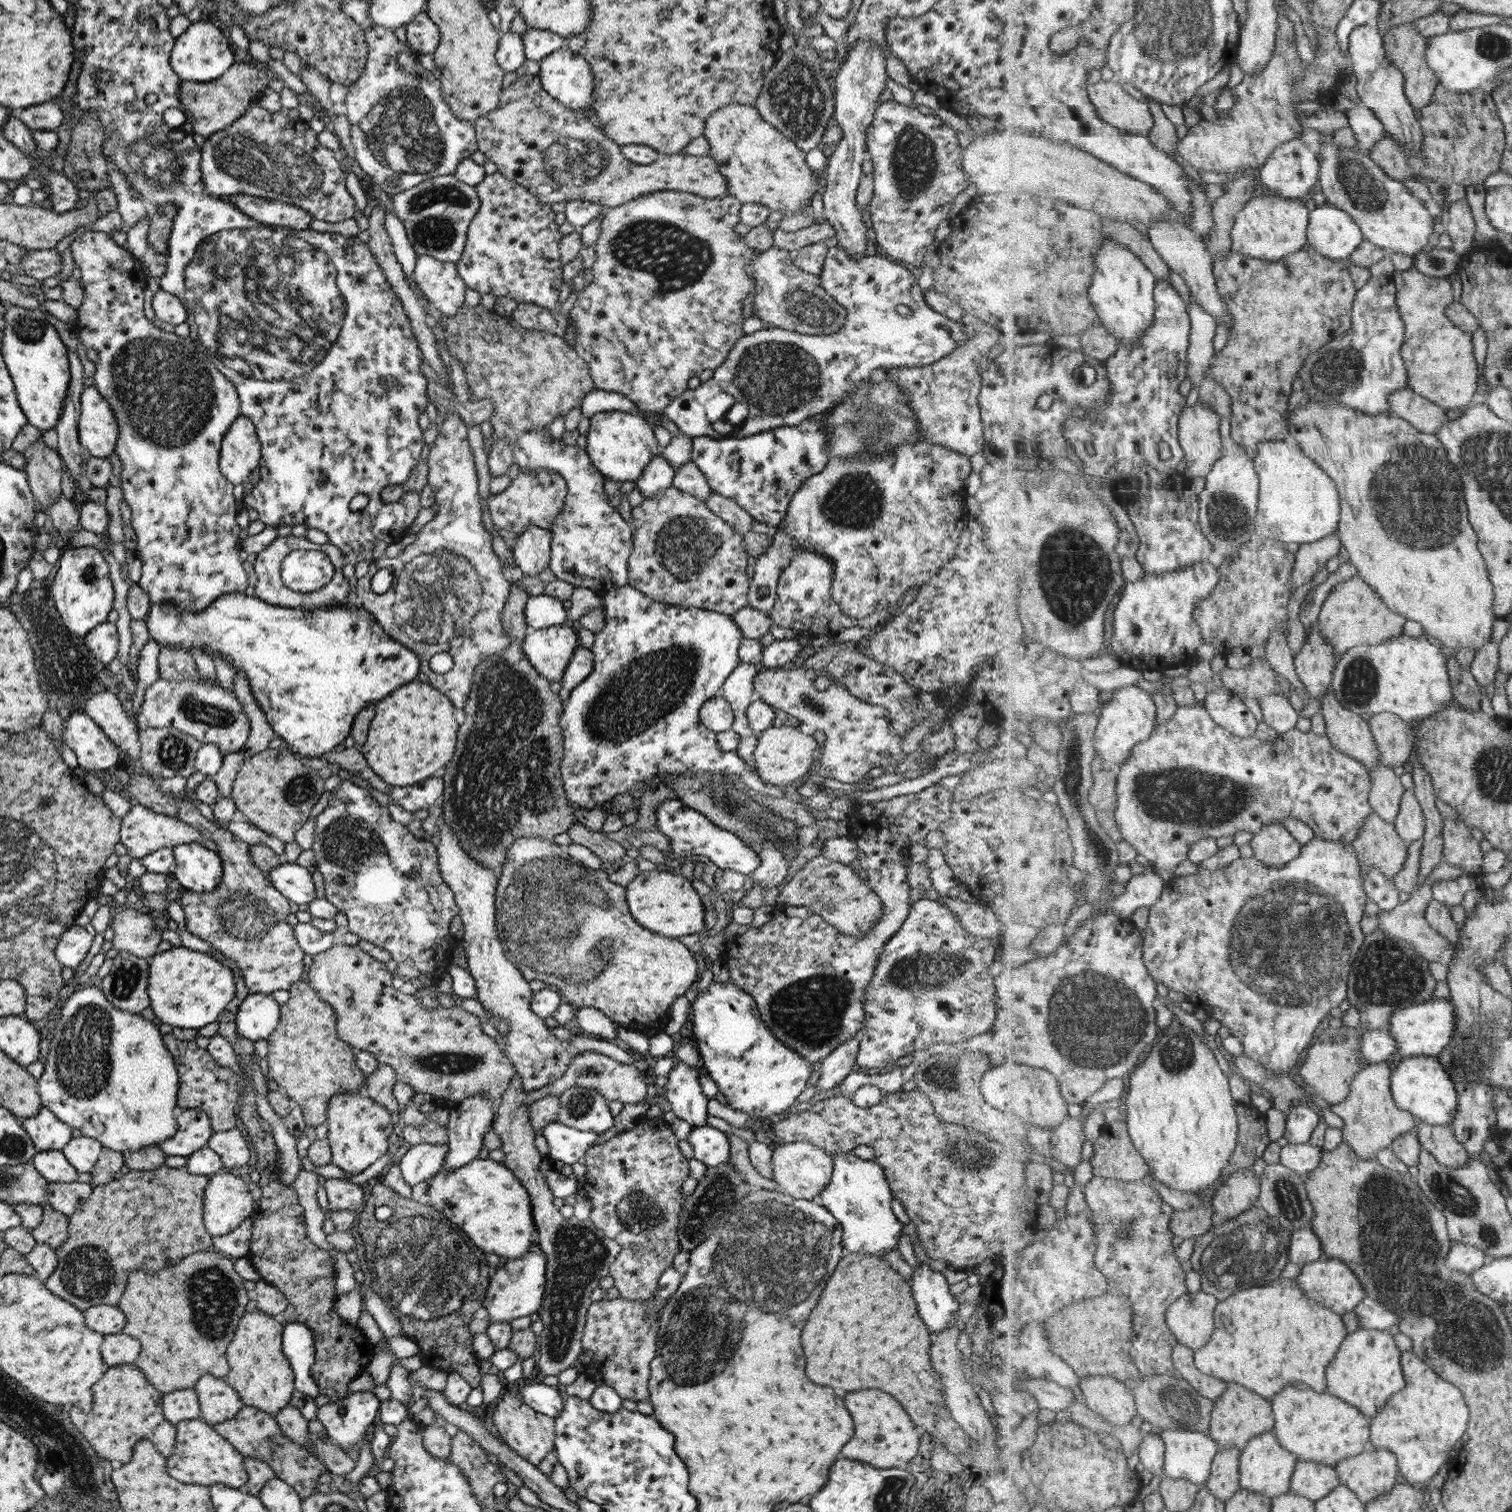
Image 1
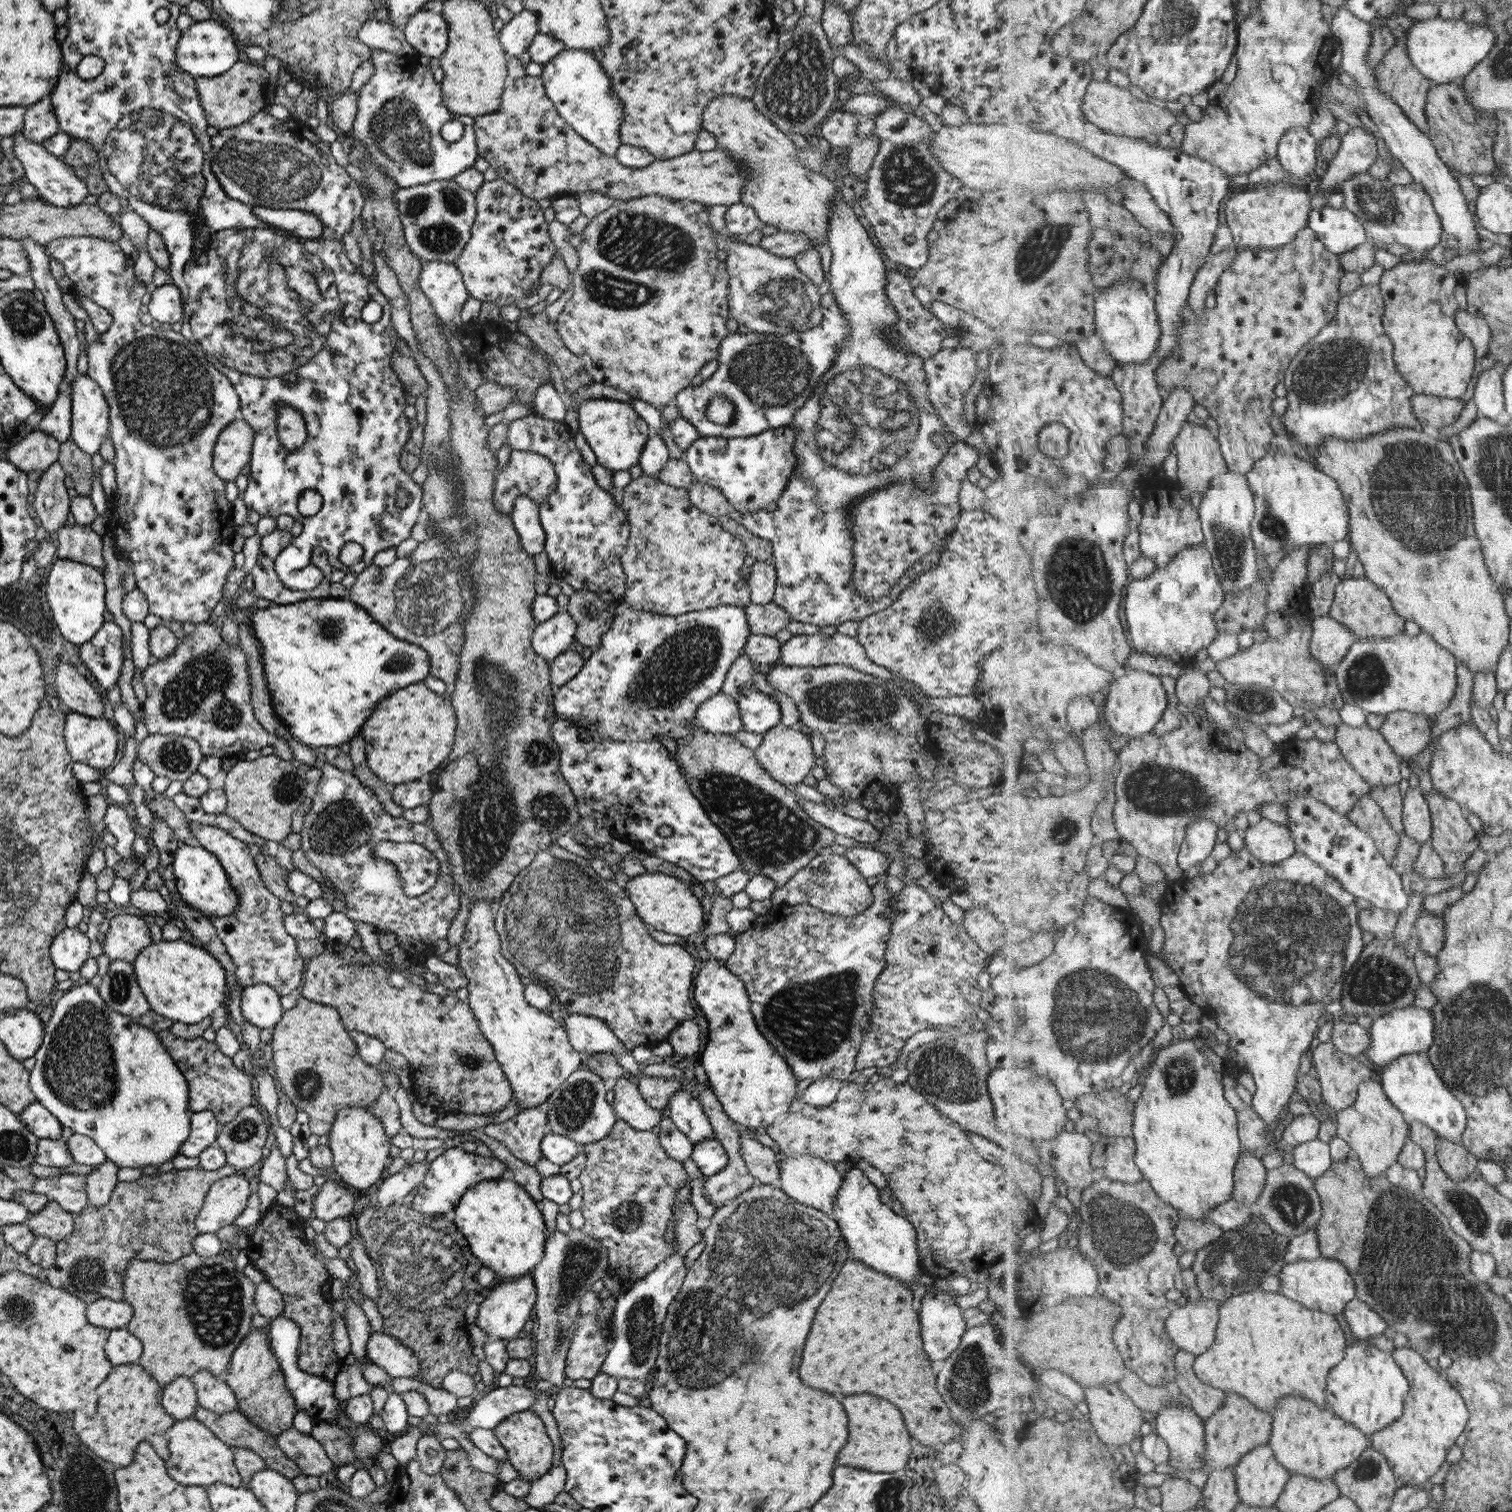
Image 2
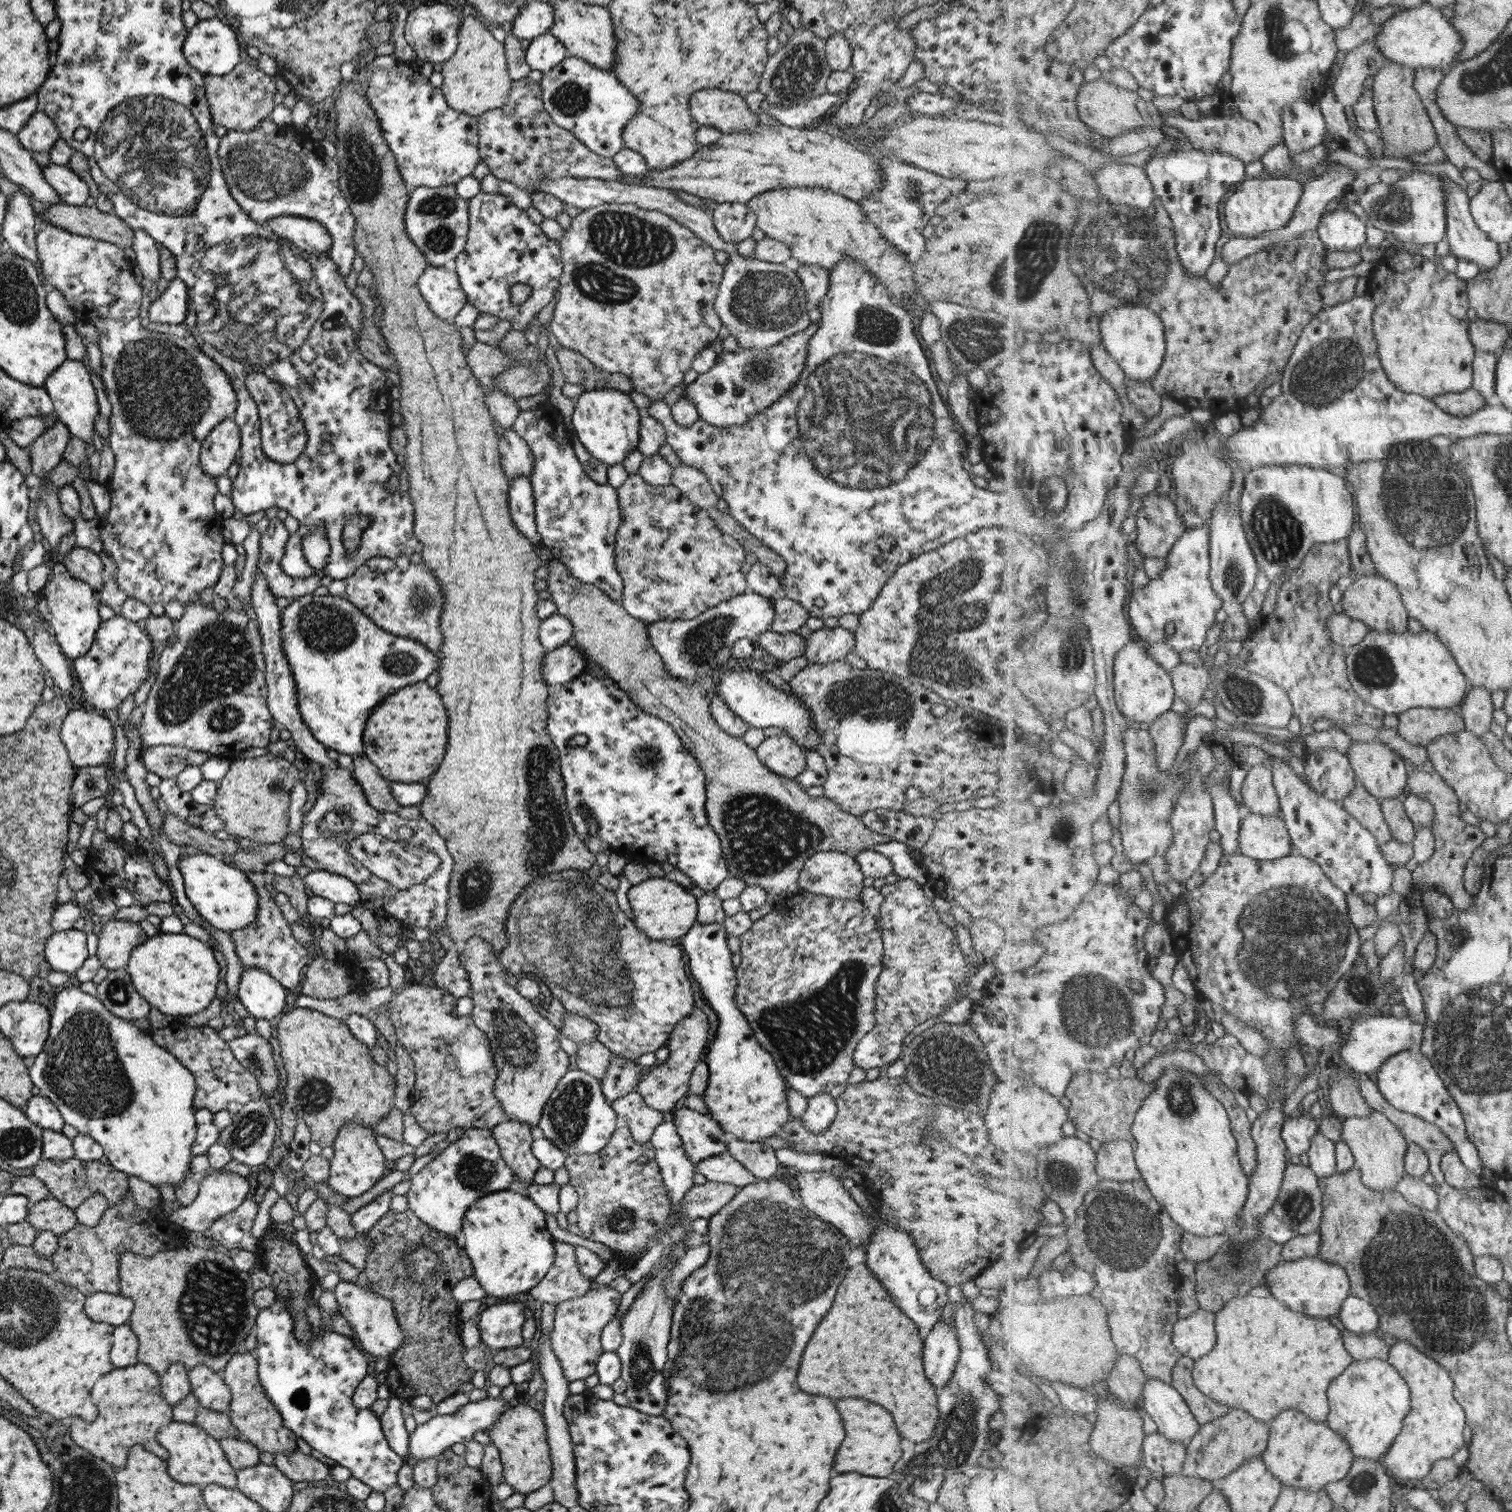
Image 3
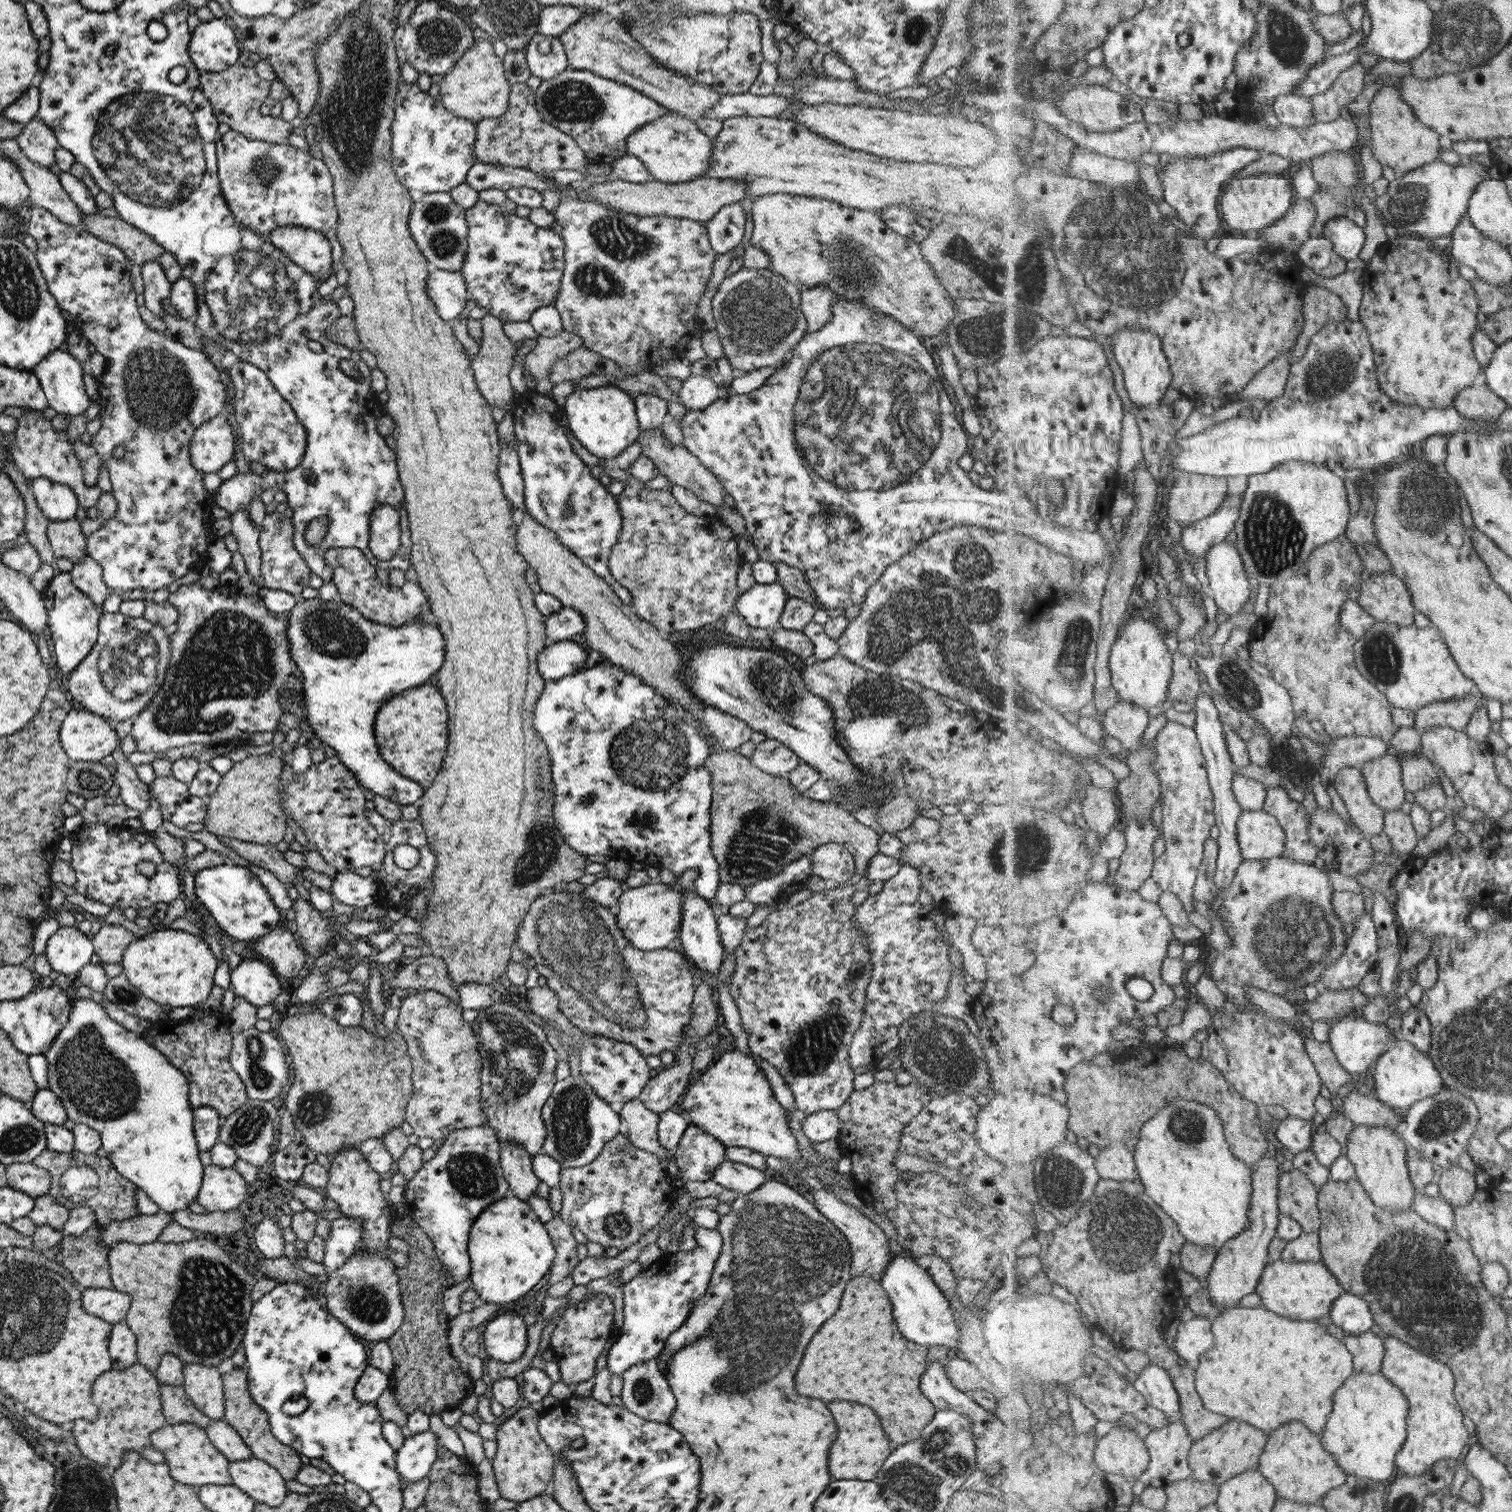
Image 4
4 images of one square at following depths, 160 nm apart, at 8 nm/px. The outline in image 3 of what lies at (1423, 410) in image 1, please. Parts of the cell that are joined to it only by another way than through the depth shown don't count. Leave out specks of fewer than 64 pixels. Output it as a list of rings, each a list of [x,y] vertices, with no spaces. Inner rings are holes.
[[[1473,387],[1460,393],[1447,393],[1433,398],[1445,411],[1453,416],[1468,418],[1487,406],[1486,398]]]

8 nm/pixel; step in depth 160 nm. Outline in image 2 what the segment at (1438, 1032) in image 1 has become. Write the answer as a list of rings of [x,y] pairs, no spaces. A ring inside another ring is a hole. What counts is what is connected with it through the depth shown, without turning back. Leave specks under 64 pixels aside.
[[[1408,1007],[1389,1012],[1386,1016],[1373,1020],[1371,1026],[1371,1047],[1361,1058],[1376,1070],[1384,1069],[1391,1062],[1404,1055],[1429,1052],[1435,1044],[1436,1018],[1425,1008]]]

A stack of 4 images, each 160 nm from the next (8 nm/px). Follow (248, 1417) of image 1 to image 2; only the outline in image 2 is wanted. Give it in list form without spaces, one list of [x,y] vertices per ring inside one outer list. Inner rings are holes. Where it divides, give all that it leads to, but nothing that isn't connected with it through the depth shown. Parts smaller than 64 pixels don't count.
[[[197,1405],[192,1417],[203,1424],[203,1426],[206,1426],[219,1441],[223,1442],[227,1447],[247,1448],[247,1450],[253,1451],[254,1454],[257,1454],[264,1461],[266,1469],[281,1474],[289,1481],[301,1475],[299,1466],[295,1465],[293,1460],[289,1460],[289,1458],[279,1450],[277,1444],[275,1444],[276,1437],[262,1431],[237,1409],[234,1409],[231,1412],[217,1414]]]

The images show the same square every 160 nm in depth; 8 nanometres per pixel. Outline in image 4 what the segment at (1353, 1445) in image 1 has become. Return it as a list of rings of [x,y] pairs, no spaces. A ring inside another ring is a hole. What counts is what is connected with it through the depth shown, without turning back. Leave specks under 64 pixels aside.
[[[1293,1420],[1275,1434],[1271,1434],[1264,1454],[1261,1456],[1259,1470],[1273,1484],[1279,1499],[1288,1498],[1302,1503],[1319,1503],[1325,1495],[1331,1493],[1348,1481],[1341,1465],[1337,1464],[1335,1456],[1325,1450],[1320,1434],[1309,1430],[1303,1422]]]

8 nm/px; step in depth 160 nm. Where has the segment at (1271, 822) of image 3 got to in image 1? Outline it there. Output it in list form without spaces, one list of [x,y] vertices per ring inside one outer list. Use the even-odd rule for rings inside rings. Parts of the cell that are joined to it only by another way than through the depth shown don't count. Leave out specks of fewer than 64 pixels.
[[[1281,822],[1264,826],[1254,835],[1251,846],[1255,857],[1277,869],[1295,860],[1303,849],[1293,832]]]

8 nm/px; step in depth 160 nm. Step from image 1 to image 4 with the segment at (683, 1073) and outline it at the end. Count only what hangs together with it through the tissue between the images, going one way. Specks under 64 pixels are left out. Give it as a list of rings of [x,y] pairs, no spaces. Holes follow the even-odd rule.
[[[688,1123],[679,1139],[674,1161],[681,1180],[709,1180],[713,1169],[725,1160],[724,1144],[696,1124]]]

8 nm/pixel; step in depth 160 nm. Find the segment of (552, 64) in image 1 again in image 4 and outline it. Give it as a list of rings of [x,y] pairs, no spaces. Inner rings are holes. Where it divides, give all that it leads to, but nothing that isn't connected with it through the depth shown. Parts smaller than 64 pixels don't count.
[[[563,70],[555,78],[543,80],[536,89],[535,106],[540,119],[568,134],[591,162],[610,162],[627,154],[627,136],[645,123],[667,113],[677,113],[657,104],[638,90],[601,78],[585,70]]]

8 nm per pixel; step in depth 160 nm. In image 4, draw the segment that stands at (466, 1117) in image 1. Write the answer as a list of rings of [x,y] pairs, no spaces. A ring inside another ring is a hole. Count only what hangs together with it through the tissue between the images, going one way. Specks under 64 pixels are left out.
[[[485,1125],[453,1130],[442,1141],[441,1145],[427,1161],[423,1161],[419,1170],[406,1182],[402,1193],[402,1202],[406,1214],[421,1227],[433,1246],[435,1256],[452,1276],[452,1284],[469,1279],[470,1260],[467,1252],[468,1232],[473,1219],[492,1202],[505,1196],[508,1184],[503,1178],[498,1161],[501,1142],[498,1141],[492,1128]]]

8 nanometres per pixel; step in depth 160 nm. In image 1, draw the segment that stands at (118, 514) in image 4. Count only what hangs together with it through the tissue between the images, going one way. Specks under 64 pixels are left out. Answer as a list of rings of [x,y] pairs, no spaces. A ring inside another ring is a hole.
[[[85,231],[75,237],[67,253],[72,254],[74,264],[79,267],[81,275],[80,287],[82,288],[81,306],[76,310],[77,318],[75,325],[71,323],[61,323],[60,328],[75,331],[78,340],[86,350],[97,352],[97,363],[95,363],[94,374],[92,375],[92,386],[109,403],[117,425],[117,440],[114,446],[114,453],[120,460],[120,480],[119,488],[123,494],[124,502],[129,506],[131,528],[136,538],[134,553],[141,561],[140,578],[136,582],[145,594],[150,598],[150,609],[145,618],[149,638],[158,644],[168,644],[168,646],[180,646],[185,652],[191,652],[192,648],[200,648],[209,658],[220,656],[222,660],[228,662],[235,670],[238,670],[248,684],[257,706],[266,715],[268,725],[272,727],[275,736],[281,738],[284,745],[299,757],[316,758],[332,750],[350,734],[350,728],[354,716],[367,704],[381,700],[395,688],[413,681],[420,672],[420,664],[417,655],[407,647],[395,642],[379,626],[372,623],[370,614],[361,606],[355,607],[348,604],[330,606],[329,608],[316,608],[315,610],[305,610],[303,608],[283,608],[273,606],[263,602],[257,597],[243,594],[247,586],[245,570],[241,560],[238,558],[238,545],[240,543],[238,535],[240,532],[235,515],[239,512],[240,506],[236,505],[232,496],[232,485],[221,476],[218,469],[218,454],[223,435],[227,432],[231,423],[240,414],[240,402],[233,388],[232,383],[224,377],[224,370],[210,357],[207,350],[189,337],[179,337],[175,333],[161,331],[152,321],[143,315],[143,290],[145,289],[146,276],[142,274],[141,268],[137,266],[136,259],[111,240],[109,234],[99,231]]]

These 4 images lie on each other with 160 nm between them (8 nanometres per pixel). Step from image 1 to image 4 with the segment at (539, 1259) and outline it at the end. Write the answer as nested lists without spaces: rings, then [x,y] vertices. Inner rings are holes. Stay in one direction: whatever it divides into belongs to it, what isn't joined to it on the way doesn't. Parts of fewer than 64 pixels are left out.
[[[511,1310],[495,1313],[485,1323],[483,1348],[491,1359],[510,1363],[517,1360],[527,1344],[522,1316]]]

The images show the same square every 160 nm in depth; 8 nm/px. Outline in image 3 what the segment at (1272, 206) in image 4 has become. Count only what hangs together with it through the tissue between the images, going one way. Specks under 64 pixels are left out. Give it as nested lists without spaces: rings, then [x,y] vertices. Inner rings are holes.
[[[1298,177],[1247,178],[1226,200],[1225,219],[1235,236],[1260,238],[1266,232],[1281,230],[1292,221],[1304,196],[1304,183]]]

